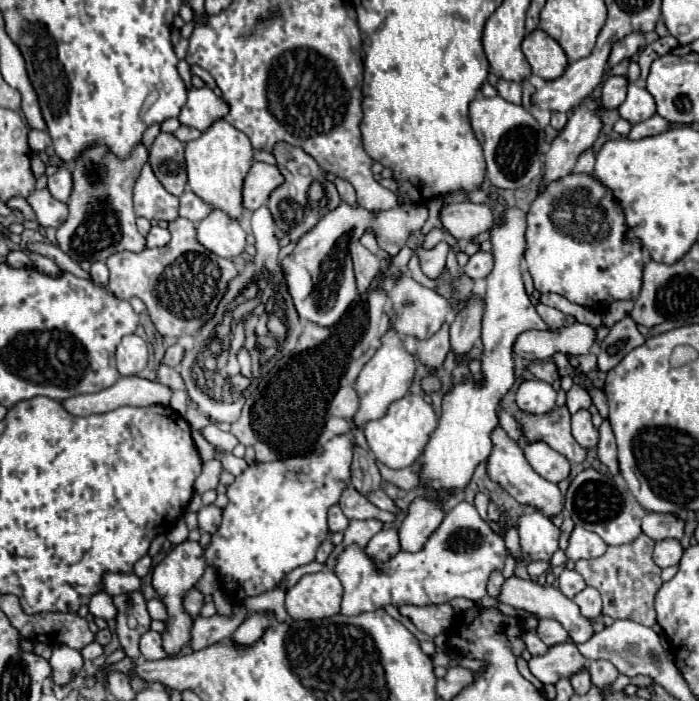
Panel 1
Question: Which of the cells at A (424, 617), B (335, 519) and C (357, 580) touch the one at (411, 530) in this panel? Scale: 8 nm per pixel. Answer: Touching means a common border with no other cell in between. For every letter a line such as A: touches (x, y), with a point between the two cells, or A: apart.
A: apart
B: apart
C: touches (426, 540)

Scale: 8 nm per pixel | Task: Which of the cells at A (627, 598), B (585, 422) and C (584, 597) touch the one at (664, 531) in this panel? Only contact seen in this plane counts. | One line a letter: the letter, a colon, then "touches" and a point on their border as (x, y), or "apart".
A: touches (648, 536)
B: apart
C: apart

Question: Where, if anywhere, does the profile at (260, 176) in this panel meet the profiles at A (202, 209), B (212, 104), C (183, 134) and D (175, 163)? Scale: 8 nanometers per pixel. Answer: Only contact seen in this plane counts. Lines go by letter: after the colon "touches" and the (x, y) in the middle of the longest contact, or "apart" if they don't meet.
A: apart
B: apart
C: apart
D: apart

